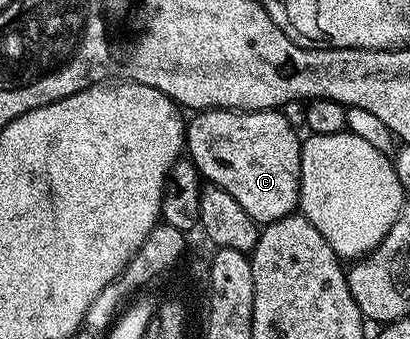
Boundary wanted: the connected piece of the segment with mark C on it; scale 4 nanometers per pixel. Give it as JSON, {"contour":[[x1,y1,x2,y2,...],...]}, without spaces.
{"contour":[[201,110,192,118,195,119,186,123,185,150,210,185,229,192,248,216,260,224,296,213,301,138,279,110]]}

